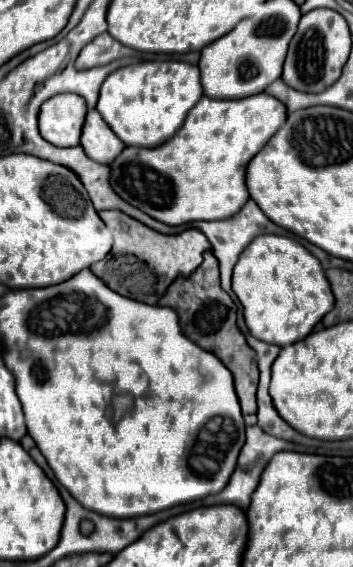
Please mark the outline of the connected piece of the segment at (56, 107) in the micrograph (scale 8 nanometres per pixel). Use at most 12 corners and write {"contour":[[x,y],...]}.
{"contour":[[75,93],[41,105],[39,133],[57,147],[79,145],[87,105]]}

